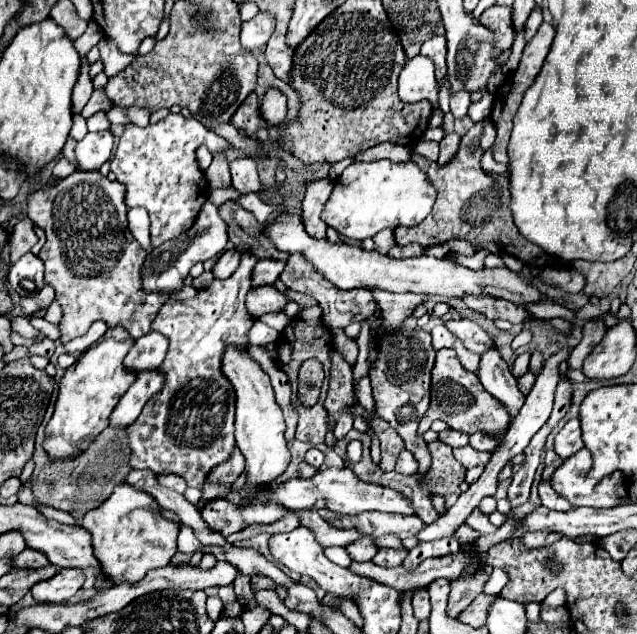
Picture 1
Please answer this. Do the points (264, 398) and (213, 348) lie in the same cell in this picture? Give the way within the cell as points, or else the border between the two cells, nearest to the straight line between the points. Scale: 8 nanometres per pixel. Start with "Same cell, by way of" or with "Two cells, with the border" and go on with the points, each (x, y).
Two cells, with the border (236, 409), (235, 391), (232, 384), (228, 383), (221, 368), (222, 355), (224, 349), (229, 344), (236, 344), (240, 347), (248, 344)

